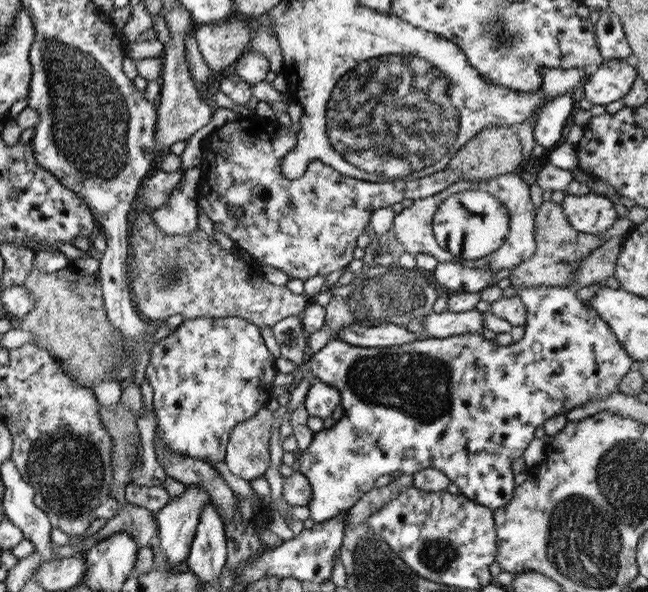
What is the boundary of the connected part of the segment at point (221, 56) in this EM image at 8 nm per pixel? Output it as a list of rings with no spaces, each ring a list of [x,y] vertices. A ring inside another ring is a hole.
[[[232,17],[227,18],[225,22],[194,25],[192,35],[205,64],[212,70],[223,70],[229,64],[236,62],[245,52],[252,34],[249,33],[249,28],[243,21]]]

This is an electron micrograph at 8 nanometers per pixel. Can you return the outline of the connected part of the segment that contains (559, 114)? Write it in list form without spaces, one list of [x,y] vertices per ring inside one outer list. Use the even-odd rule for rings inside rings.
[[[571,91],[549,99],[546,104],[538,108],[537,119],[534,122],[532,137],[535,144],[540,144],[543,149],[559,142],[561,132],[567,124],[567,118],[574,110]]]

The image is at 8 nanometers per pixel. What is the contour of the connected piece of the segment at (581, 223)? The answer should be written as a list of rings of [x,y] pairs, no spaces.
[[[591,192],[582,196],[566,194],[560,206],[570,226],[583,234],[598,235],[617,220],[610,200]]]

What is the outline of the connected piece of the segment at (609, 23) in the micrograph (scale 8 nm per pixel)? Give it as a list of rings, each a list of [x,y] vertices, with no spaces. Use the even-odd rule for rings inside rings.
[[[608,8],[599,12],[598,15],[599,18],[594,24],[594,29],[598,54],[602,62],[619,57],[628,58],[631,48],[625,40],[619,17]]]

